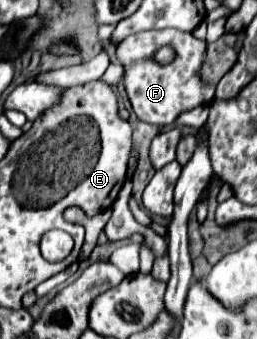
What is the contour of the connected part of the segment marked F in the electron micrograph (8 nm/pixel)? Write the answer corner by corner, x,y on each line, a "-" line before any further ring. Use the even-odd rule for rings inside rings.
151,30
141,34
127,36
116,47
116,56
119,62
125,66
125,90
129,96
129,102
133,106
133,112
143,122
155,124
155,126
169,126
173,124
181,114
209,104
215,98
217,84
207,84
201,78
201,68
207,58
207,44
205,40
195,38
189,32
179,30
-
170,44
175,46
175,60
167,66
159,66
157,62
151,62
151,56
161,46

